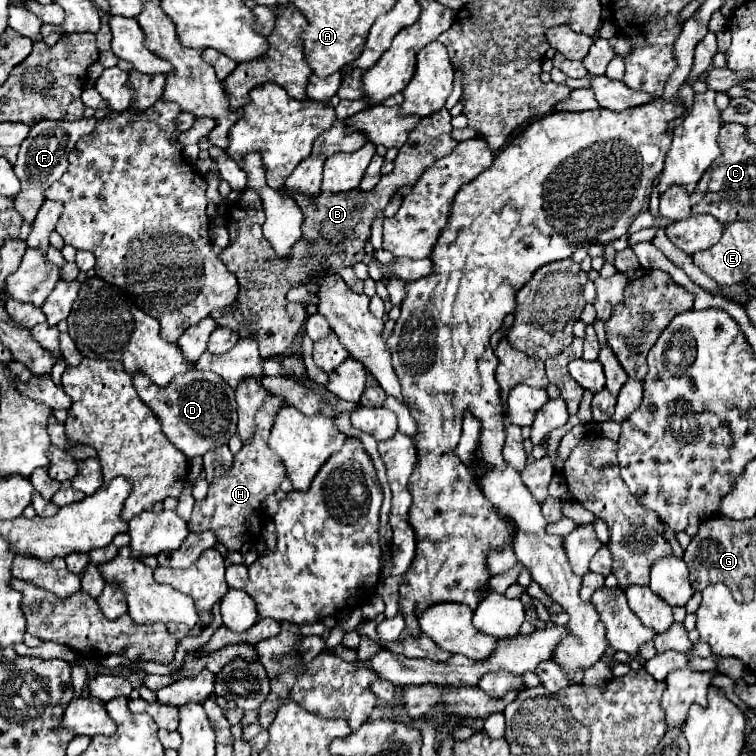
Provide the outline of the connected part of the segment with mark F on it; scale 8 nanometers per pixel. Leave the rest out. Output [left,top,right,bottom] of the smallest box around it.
[15,118,95,224]

